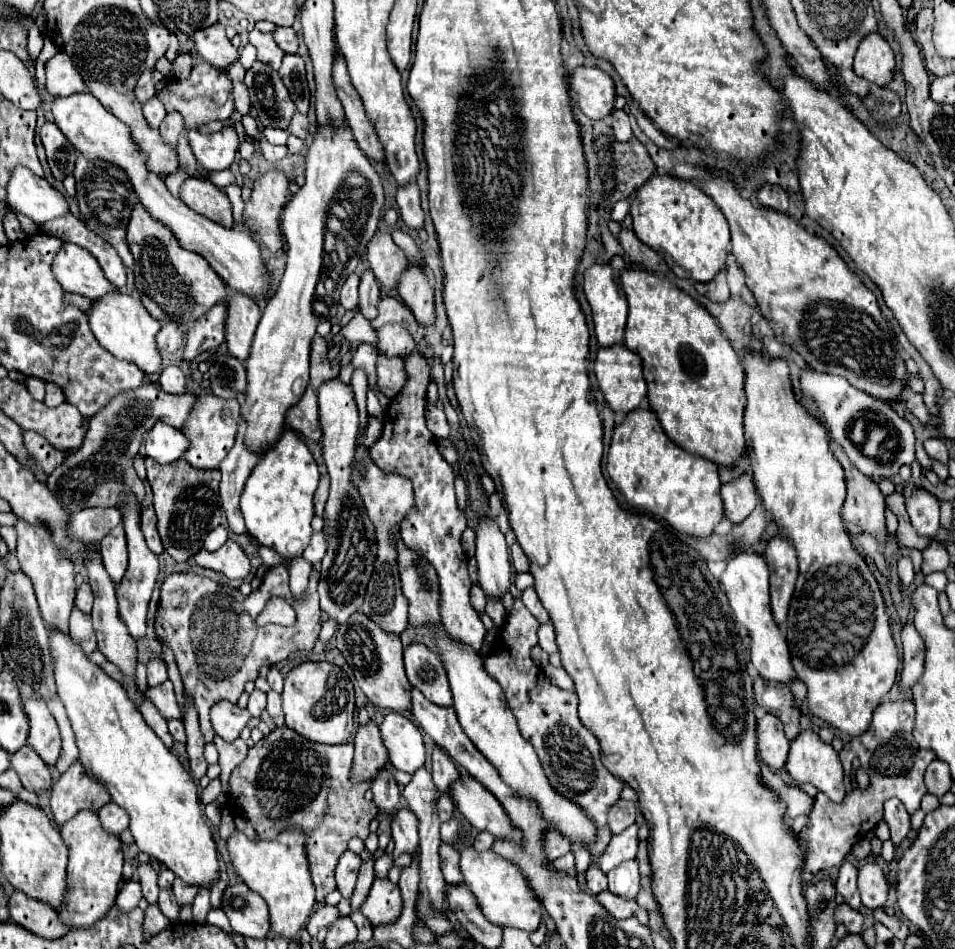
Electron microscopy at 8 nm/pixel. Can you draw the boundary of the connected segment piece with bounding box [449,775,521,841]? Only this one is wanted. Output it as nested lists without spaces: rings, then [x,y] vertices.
[[[463,775],[455,785],[449,785],[449,795],[457,811],[477,829],[491,831],[497,839],[521,841],[521,833],[505,817],[501,803],[471,775]]]

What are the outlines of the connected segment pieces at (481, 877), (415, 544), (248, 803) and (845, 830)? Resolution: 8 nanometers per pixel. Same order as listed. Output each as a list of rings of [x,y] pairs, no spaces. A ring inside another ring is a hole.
[[[453,817],[441,825],[441,839],[445,843],[457,845],[457,849],[461,851],[461,873],[465,877],[465,885],[471,887],[483,915],[499,927],[517,927],[527,933],[535,931],[541,923],[541,903],[535,899],[533,891],[529,889],[525,875],[511,861],[499,857],[497,853],[493,851],[479,853],[471,845],[463,843],[461,831],[463,831],[463,823]]]
[[[419,351],[409,353],[409,357],[403,357],[403,361],[409,373],[407,383],[403,385],[401,393],[397,393],[397,397],[389,403],[383,419],[383,433],[379,441],[371,445],[369,455],[381,471],[397,473],[413,483],[415,503],[413,509],[405,513],[405,521],[401,523],[403,543],[409,549],[421,553],[437,571],[439,593],[441,593],[441,619],[447,633],[453,639],[479,651],[487,629],[483,627],[477,611],[469,601],[471,579],[467,573],[467,557],[461,547],[461,533],[467,527],[467,519],[457,507],[453,489],[455,473],[439,453],[435,437],[429,433],[425,425],[429,367]]]
[[[289,727],[273,729],[267,737],[263,737],[259,743],[255,743],[247,759],[235,767],[229,779],[231,799],[235,805],[241,807],[255,807],[255,831],[261,839],[275,839],[281,829],[287,827],[299,827],[307,833],[307,853],[311,859],[311,877],[317,889],[315,899],[319,903],[325,901],[325,895],[335,891],[335,867],[339,857],[347,849],[347,841],[351,837],[365,839],[369,835],[369,823],[377,815],[377,807],[373,801],[365,799],[365,791],[371,787],[369,781],[363,783],[351,783],[351,765],[353,765],[353,743],[341,743],[341,745],[321,745],[307,741],[305,737],[293,733]],[[243,791],[255,791],[255,799],[243,795]]]
[[[897,699],[897,701],[883,701],[873,711],[873,719],[865,735],[853,737],[845,743],[843,751],[839,753],[843,765],[851,765],[853,759],[859,759],[861,767],[871,777],[871,787],[860,790],[854,787],[841,803],[829,801],[825,793],[817,793],[813,811],[809,815],[809,825],[801,831],[801,837],[807,843],[807,857],[803,867],[803,881],[809,883],[815,873],[823,869],[831,869],[841,865],[851,847],[865,837],[865,833],[873,831],[877,823],[883,819],[883,803],[889,797],[899,797],[905,805],[907,813],[915,813],[919,809],[921,797],[927,793],[923,783],[923,773],[927,765],[935,759],[935,753],[929,749],[921,749],[913,735],[913,719],[915,719],[915,703],[913,699]]]

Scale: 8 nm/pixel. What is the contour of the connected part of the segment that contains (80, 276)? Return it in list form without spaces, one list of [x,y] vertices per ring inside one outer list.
[[[65,243],[57,253],[53,261],[53,273],[65,291],[83,295],[91,301],[117,291],[117,287],[105,279],[97,259],[73,243]]]

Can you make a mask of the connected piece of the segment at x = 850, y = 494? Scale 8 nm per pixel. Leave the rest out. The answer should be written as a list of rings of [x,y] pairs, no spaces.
[[[843,449],[835,451],[835,457],[845,469],[847,481],[847,497],[841,509],[841,517],[849,523],[857,523],[863,527],[863,533],[871,533],[877,537],[877,543],[883,547],[889,539],[885,531],[885,497],[879,491],[879,483],[863,475],[843,453]]]

